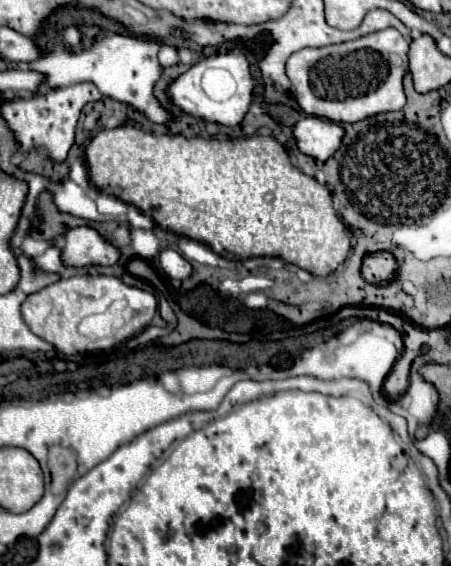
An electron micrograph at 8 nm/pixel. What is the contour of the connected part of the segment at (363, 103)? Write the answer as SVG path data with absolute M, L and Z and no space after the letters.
M389 27L359 37L355 41L345 41L319 49L301 49L289 57L285 69L297 95L297 103L307 115L325 117L335 123L355 123L383 111L399 111L405 105L403 73L407 71L407 49L409 43L405 41L405 37L397 29Z

